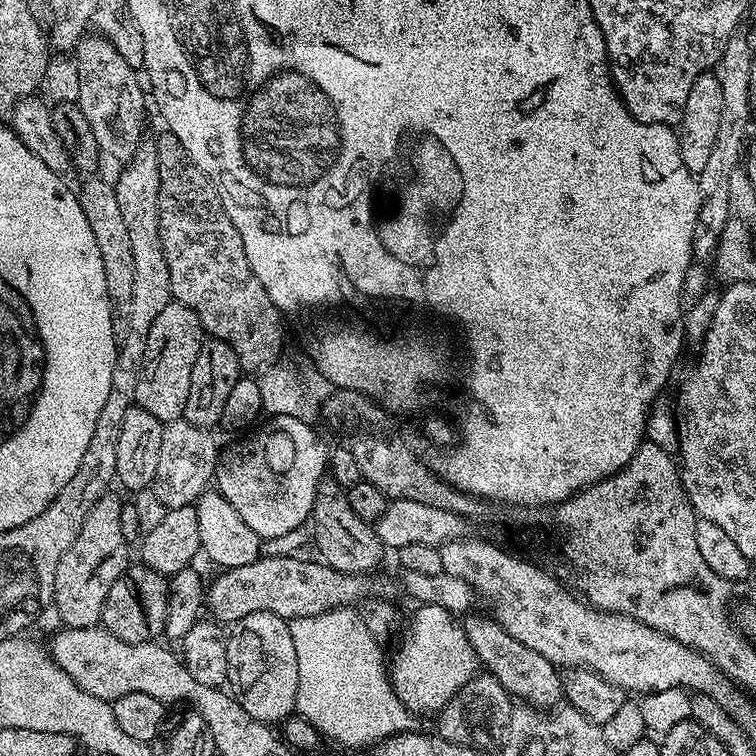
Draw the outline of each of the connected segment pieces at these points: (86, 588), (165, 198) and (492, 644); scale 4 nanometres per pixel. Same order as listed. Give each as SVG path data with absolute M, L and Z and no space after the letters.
M110 490L94 502L90 514L86 514L86 522L82 522L82 530L78 530L78 538L70 542L70 550L66 550L58 562L52 603L58 610L63 627L94 628L101 623L106 594L110 594L110 586L114 586L129 567L128 548L130 542L122 538L122 500Z
M164 130L161 133L161 136L155 137L156 153L158 154L158 182L160 183L158 186L158 226L162 238L162 250L166 250L166 266L170 266L170 286L173 297L179 303L190 306L190 310L194 310L194 314L200 316L200 324L211 339L226 342L230 346L230 350L234 350L234 354L238 354L238 362L245 373L263 373L281 359L280 351L284 348L285 317L276 309L274 302L270 302L270 294L266 294L266 290L262 286L262 282L258 282L254 270L250 270L250 262L246 258L246 246L242 246L242 234L238 234L234 222L230 222L230 214L226 214L226 206L222 206L222 198L216 187L208 181L206 174L202 174L202 170L198 170L198 166L186 154L182 142L178 142L178 138L174 138L172 132Z
M491 615L463 617L462 623L466 638L470 638L470 646L474 650L477 661L486 672L496 678L505 692L517 696L517 701L531 704L534 708L551 710L564 700L564 687L560 681L561 669L552 664L542 654L530 650L530 646L522 646L518 638L510 638L506 630Z

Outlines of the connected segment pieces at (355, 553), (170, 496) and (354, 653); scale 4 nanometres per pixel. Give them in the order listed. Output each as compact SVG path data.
M331 478L321 480L318 494L314 498L314 510L311 523L314 525L314 548L317 548L319 559L329 564L335 572L346 574L375 573L384 560L386 549L378 538L373 525L362 522L358 514L350 507L348 493L340 483Z
M186 419L172 420L164 425L162 446L158 449L158 474L154 474L151 488L167 508L177 508L196 501L209 491L216 475L218 447L213 433L194 426Z
M355 607L331 608L310 618L298 618L290 623L290 638L294 638L294 654L298 654L298 694L296 695L296 712L306 720L311 720L313 726L325 741L333 740L344 748L371 749L373 744L378 744L387 736L397 736L400 732L407 732L413 727L413 713L409 712L407 706L398 698L398 694L392 688L389 669L386 667L386 656L380 653L381 645L372 637L370 630L366 630L366 622L363 615Z

